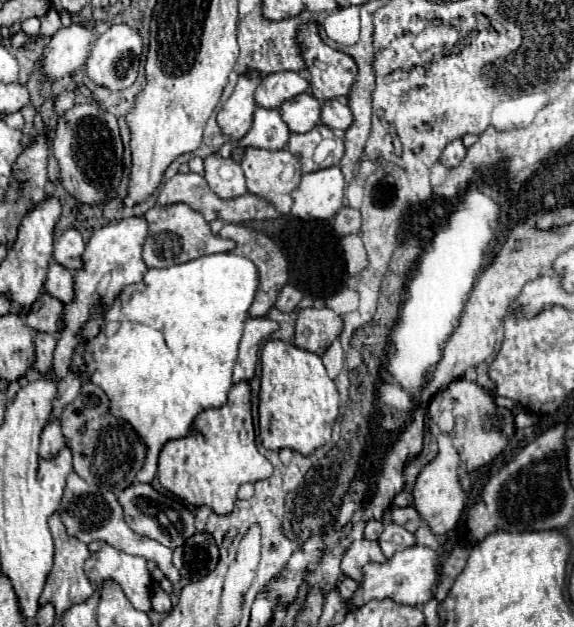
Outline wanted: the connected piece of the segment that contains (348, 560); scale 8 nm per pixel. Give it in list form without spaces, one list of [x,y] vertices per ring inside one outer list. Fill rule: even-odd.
[[[361,539],[361,541],[355,541],[343,555],[343,561],[341,561],[341,569],[343,569],[343,575],[355,579],[355,581],[361,581],[363,579],[363,567],[367,563],[385,563],[385,555],[379,547],[377,541],[367,541],[367,539]]]

